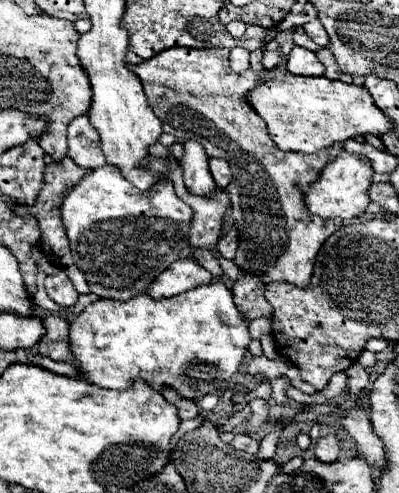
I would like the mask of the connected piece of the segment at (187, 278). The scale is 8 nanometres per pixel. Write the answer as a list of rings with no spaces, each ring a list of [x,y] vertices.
[[[189,256],[173,262],[167,268],[167,272],[161,272],[161,276],[157,276],[157,280],[149,286],[147,294],[153,298],[167,298],[209,282],[213,282],[213,274],[207,268],[203,268],[193,256]]]

